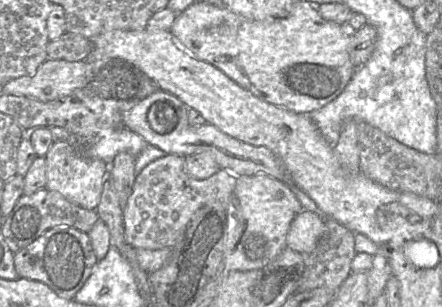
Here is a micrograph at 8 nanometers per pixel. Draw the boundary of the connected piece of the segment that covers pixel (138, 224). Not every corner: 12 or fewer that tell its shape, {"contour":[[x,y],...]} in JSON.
{"contour":[[166,154],[136,176],[127,244],[171,249],[204,205],[227,210],[237,176],[194,179]]}

